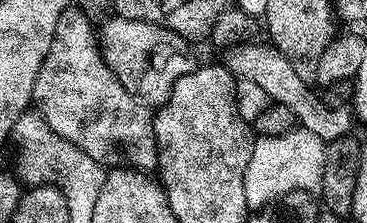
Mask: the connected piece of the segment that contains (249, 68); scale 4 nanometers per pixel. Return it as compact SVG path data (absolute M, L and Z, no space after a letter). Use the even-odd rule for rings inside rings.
M261 40L244 42L224 51L223 64L233 73L234 78L252 80L254 84L259 84L259 88L263 88L263 92L267 92L270 103L287 104L287 108L291 108L291 112L297 117L300 129L315 132L315 136L322 138L326 144L337 138L346 137L346 111L344 109L330 110L329 107L324 106L318 91L316 89L313 91L310 83L299 80L299 76L295 76L295 68L291 68L291 64L287 64L287 56L283 56L272 44L262 42Z

